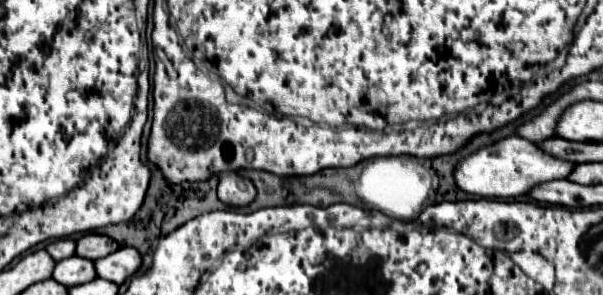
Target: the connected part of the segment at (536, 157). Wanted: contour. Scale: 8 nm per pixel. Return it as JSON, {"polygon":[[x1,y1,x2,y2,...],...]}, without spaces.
{"polygon":[[518,135,500,139,488,147,480,147,478,151,462,157,454,167,454,181,458,189,492,199,514,199,526,195,530,187,552,181,552,179,566,179,568,173,574,169,574,163,554,159,552,155,540,151,532,141,526,141]]}

